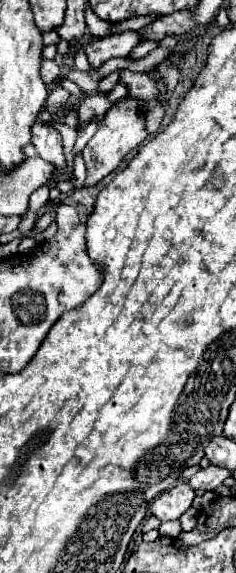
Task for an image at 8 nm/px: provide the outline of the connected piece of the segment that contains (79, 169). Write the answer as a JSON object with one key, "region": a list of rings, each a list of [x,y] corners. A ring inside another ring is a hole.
{"region":[[[74,155],[74,175],[72,175],[72,179],[70,179],[72,187],[74,187],[74,189],[82,189],[84,177],[86,177],[86,165],[84,165],[84,161],[82,161],[80,155]]]}

